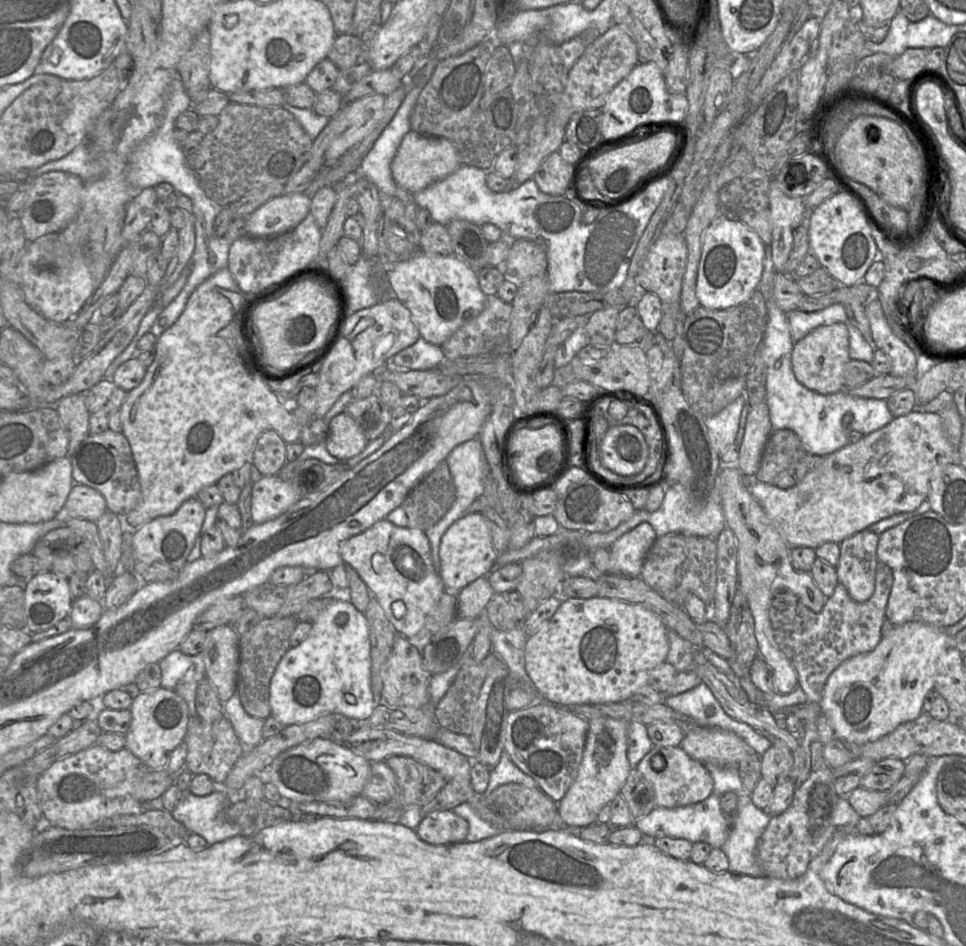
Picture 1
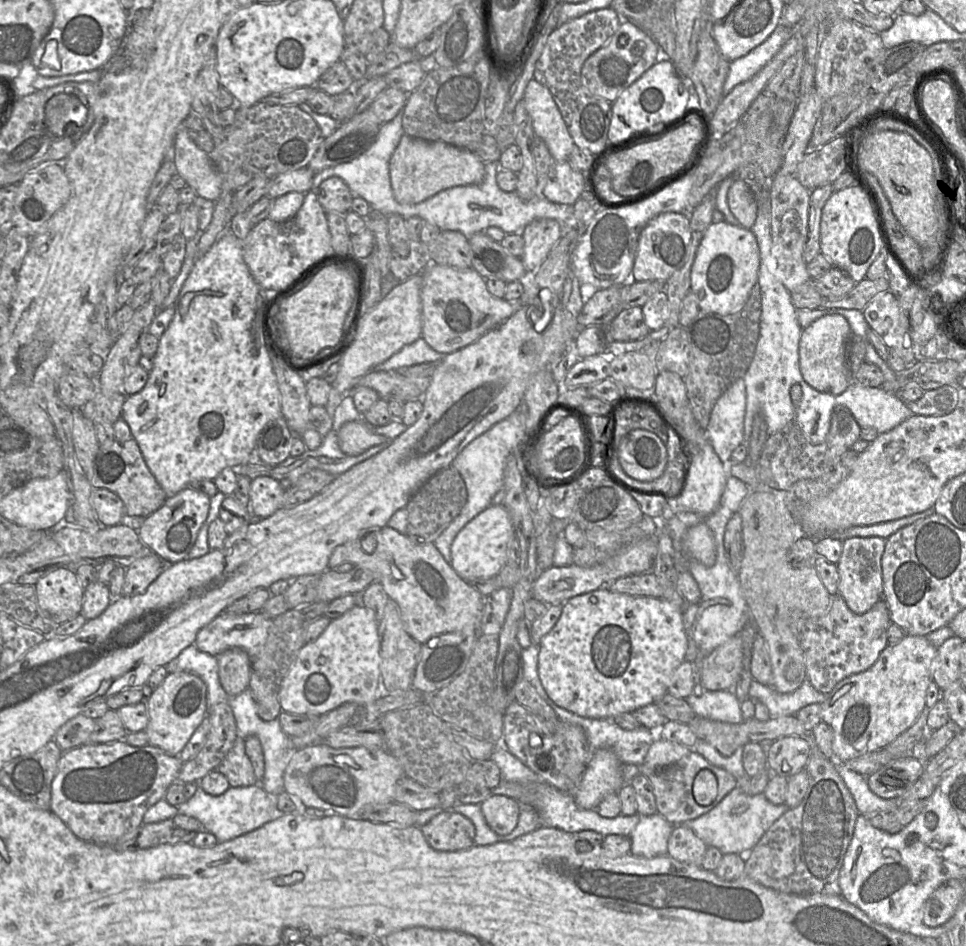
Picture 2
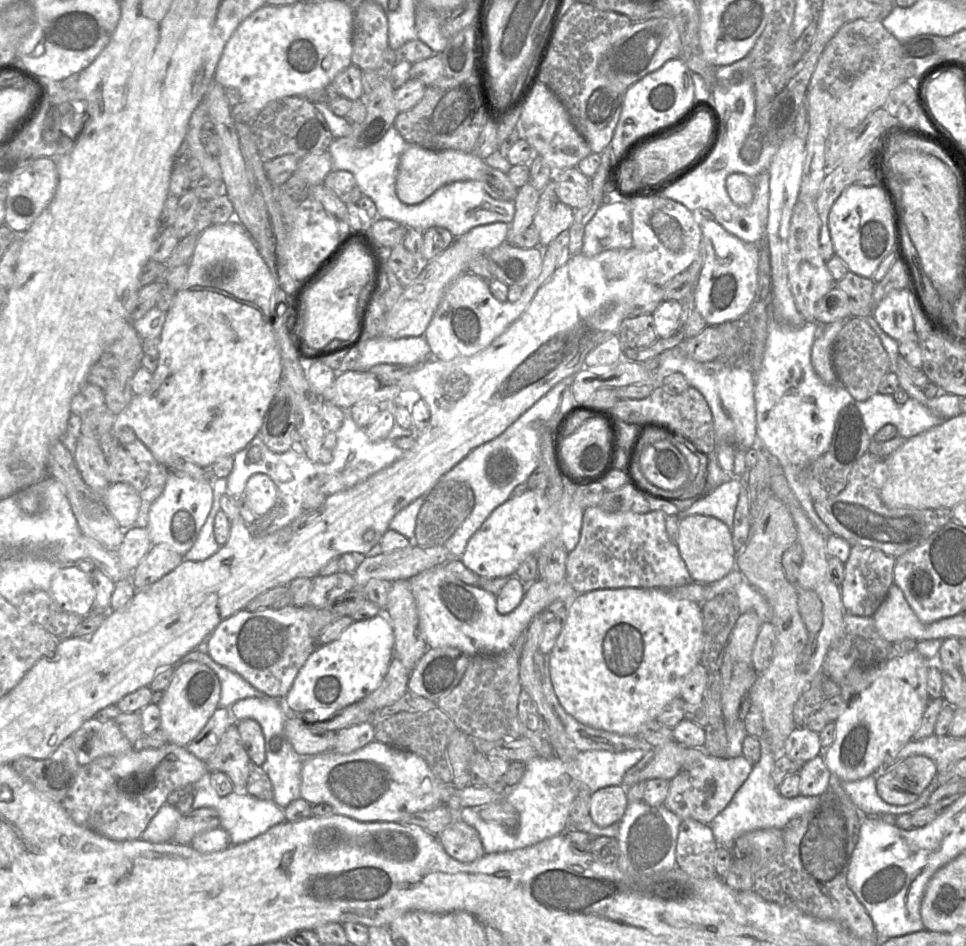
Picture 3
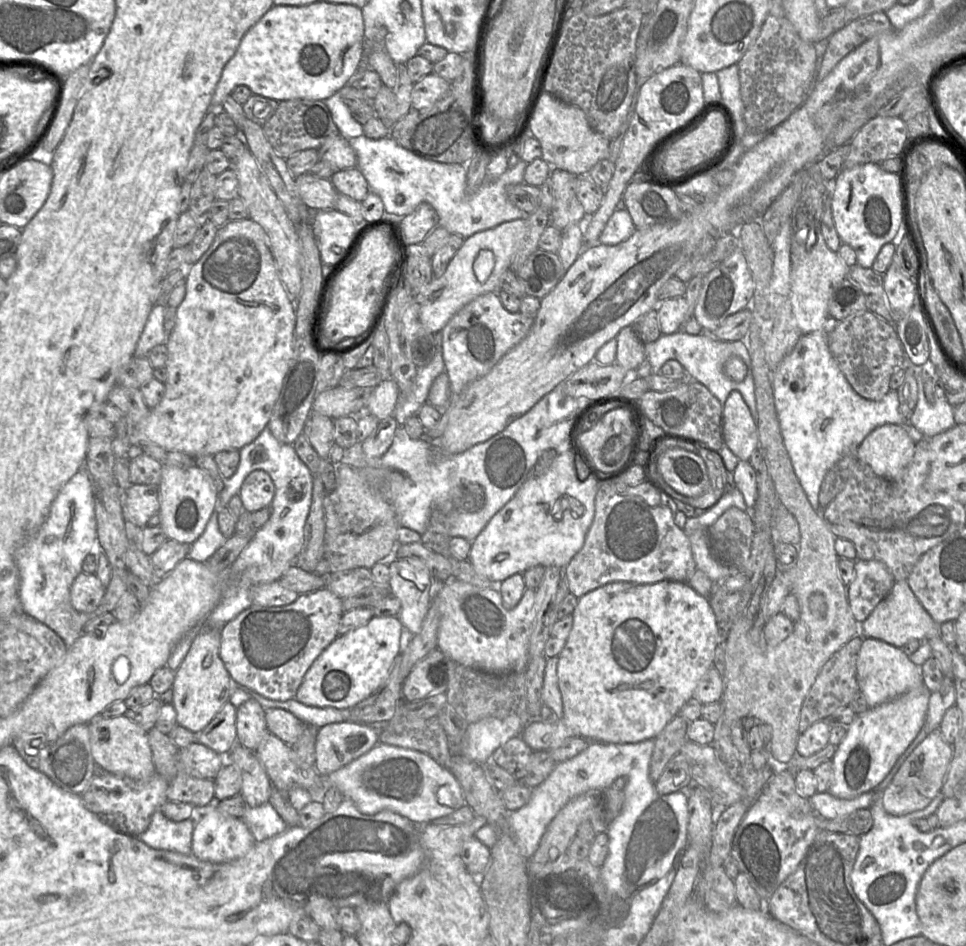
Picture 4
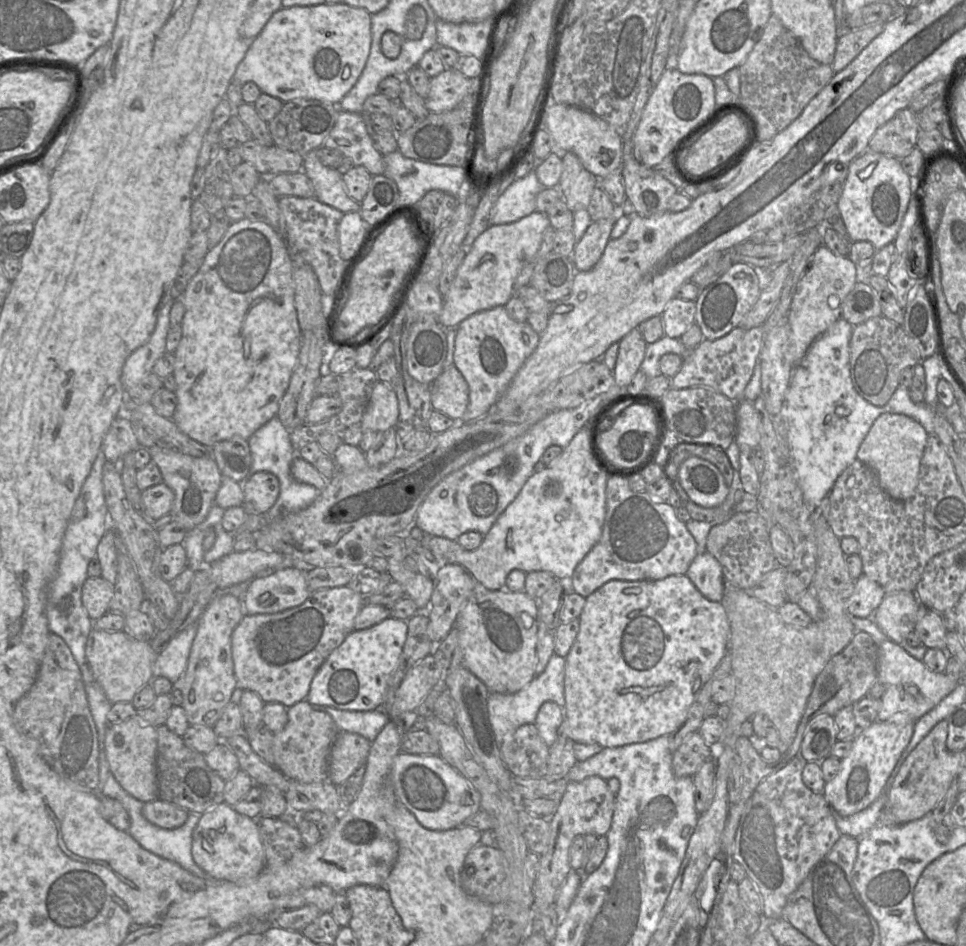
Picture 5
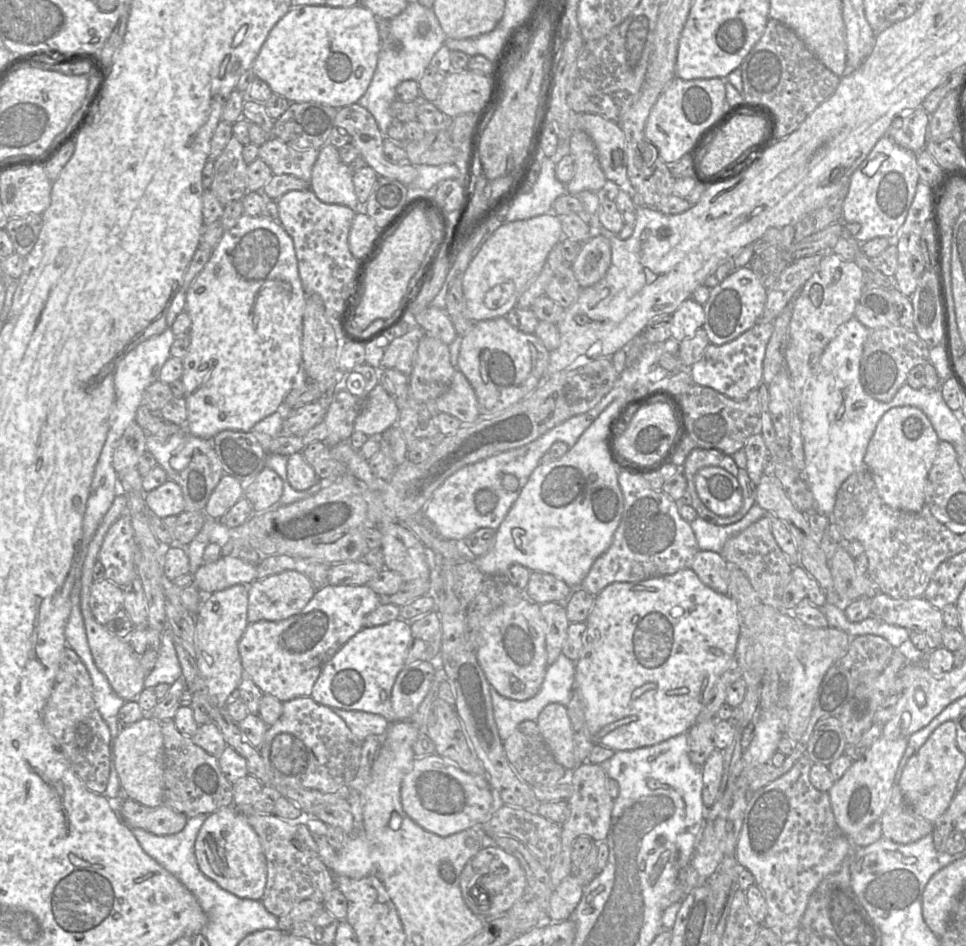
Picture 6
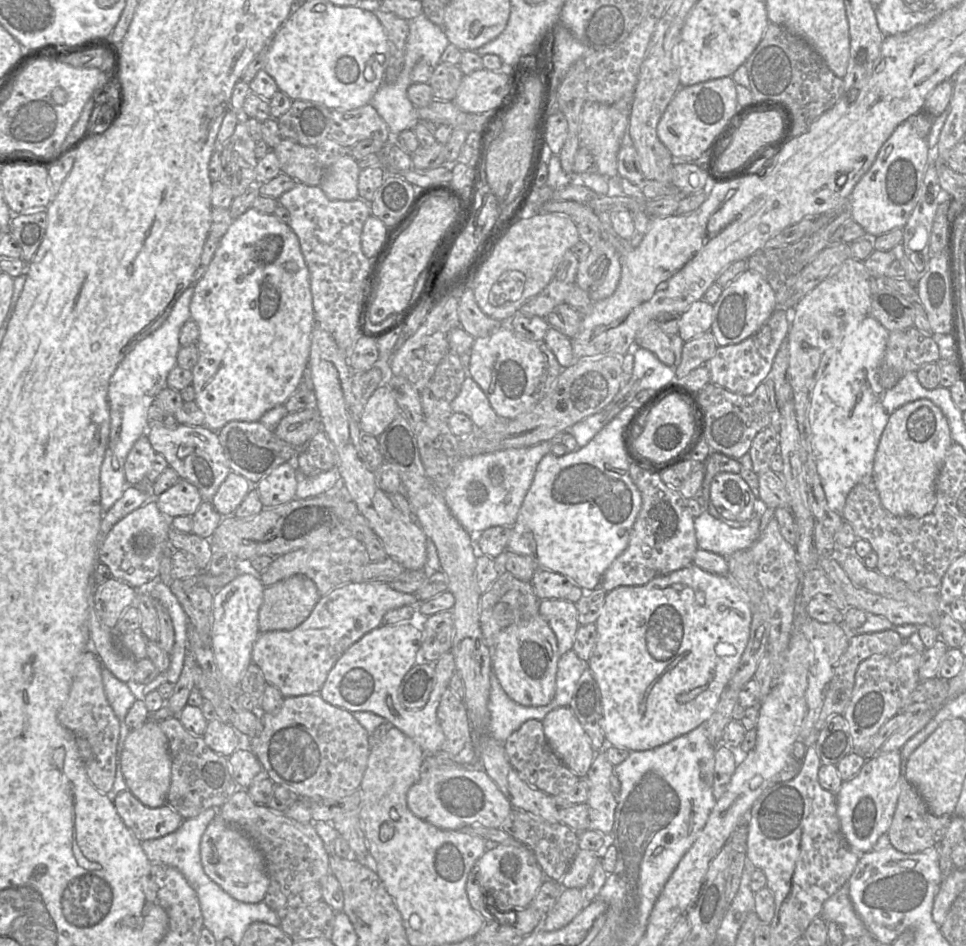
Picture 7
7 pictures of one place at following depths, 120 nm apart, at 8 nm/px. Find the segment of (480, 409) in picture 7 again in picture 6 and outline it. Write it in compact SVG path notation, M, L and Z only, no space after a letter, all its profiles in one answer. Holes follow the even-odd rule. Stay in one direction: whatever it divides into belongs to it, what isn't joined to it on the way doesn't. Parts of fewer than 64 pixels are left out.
M458 368L449 388L436 400L436 409L458 418L463 424L472 423L481 417L474 388Z

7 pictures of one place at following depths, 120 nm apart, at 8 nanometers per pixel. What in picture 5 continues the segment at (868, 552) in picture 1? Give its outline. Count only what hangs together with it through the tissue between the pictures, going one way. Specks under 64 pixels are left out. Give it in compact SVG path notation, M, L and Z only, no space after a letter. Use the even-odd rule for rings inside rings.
M865 573L855 580L854 591L847 602L847 611L855 617L870 617L882 602L886 591Z

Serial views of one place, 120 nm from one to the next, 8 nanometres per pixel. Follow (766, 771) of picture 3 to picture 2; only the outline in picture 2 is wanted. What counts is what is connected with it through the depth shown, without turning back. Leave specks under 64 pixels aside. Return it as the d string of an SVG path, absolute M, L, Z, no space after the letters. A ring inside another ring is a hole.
M735 787L709 812L696 819L686 821L682 825L675 826L686 826L690 828L708 847L716 847L723 855L733 853L740 856L749 853L771 825L788 810L789 807L785 803L773 804L763 793L748 795L739 787Z

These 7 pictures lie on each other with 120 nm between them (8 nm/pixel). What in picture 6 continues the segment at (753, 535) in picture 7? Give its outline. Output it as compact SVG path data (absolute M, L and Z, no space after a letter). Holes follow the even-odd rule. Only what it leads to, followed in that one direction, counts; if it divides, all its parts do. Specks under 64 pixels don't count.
M756 502L748 512L735 523L717 525L697 517L690 523L690 526L700 550L721 553L726 541L730 537L743 531L765 515L767 515L766 510Z

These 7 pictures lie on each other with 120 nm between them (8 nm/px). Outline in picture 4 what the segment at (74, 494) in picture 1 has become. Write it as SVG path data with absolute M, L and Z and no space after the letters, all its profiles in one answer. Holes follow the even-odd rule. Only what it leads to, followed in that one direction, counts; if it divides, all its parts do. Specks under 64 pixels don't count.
M132 484L123 491L122 515L139 527L147 526L148 520L160 509L159 488L156 485Z

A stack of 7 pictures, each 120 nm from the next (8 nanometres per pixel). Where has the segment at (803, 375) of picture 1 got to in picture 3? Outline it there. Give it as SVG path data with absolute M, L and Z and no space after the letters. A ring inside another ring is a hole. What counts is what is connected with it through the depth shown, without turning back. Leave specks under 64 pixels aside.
M836 320L819 328L811 349L811 363L819 378L828 385L837 385L839 380L833 368L832 350L834 341L843 328L845 320Z

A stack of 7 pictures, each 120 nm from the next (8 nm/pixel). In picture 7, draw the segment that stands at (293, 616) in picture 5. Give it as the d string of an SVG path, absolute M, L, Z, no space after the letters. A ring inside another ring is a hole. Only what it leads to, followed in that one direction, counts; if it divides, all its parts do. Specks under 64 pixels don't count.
M347 583L320 597L308 618L296 628L260 632L253 646L252 662L261 669L266 683L278 688L285 698L319 694L339 658L365 634L381 626L383 617L389 610L416 606L420 602L424 601L419 601L415 594L396 591L387 583Z

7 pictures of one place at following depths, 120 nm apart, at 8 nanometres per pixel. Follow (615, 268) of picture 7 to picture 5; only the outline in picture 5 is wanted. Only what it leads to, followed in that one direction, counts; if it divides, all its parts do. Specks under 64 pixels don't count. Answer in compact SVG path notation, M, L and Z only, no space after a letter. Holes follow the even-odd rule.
M615 217L591 222L581 239L576 243L572 262L576 271L588 271L601 258L610 238Z

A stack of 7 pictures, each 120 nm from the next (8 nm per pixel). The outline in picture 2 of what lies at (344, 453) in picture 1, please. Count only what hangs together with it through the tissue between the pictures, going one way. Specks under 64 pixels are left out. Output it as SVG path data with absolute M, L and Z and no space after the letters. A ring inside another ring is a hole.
M348 421L337 433L341 451L350 456L359 455L369 448L391 440L374 433L365 421Z

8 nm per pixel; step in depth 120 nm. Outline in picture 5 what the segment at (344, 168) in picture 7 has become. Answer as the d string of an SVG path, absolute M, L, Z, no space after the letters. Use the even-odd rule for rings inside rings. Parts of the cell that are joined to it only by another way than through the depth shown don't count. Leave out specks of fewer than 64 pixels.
M317 149L304 155L303 171L311 179L315 197L343 213L360 212L360 204L349 196L342 175L336 169L321 163Z

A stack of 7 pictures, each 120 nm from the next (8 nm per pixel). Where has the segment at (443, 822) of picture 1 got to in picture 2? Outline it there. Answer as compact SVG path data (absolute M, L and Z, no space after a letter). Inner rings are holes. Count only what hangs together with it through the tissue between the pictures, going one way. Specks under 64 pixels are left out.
M444 810L420 827L428 844L435 850L453 852L474 846L473 822L453 810Z

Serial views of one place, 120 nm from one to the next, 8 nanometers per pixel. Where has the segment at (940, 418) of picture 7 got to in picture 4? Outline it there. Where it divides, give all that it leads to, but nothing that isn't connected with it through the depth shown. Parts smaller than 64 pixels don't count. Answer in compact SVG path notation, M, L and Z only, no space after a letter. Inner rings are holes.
M884 424L872 430L857 447L857 458L878 476L900 479L915 453L916 443L898 424Z

